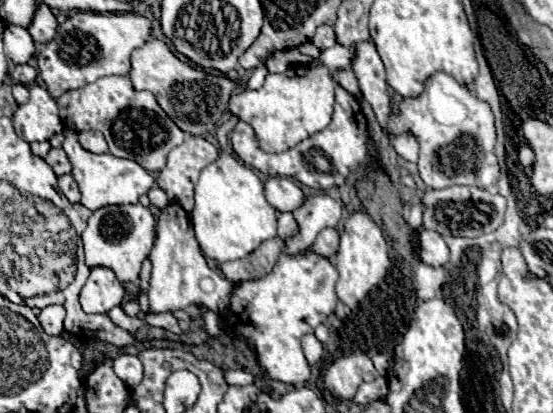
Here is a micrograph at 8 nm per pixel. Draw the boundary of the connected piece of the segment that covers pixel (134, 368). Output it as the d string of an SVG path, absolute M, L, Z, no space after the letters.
M123 354L119 358L115 358L113 362L113 368L115 368L115 374L131 388L135 390L143 378L143 366L139 362L137 356L129 356L129 354Z

